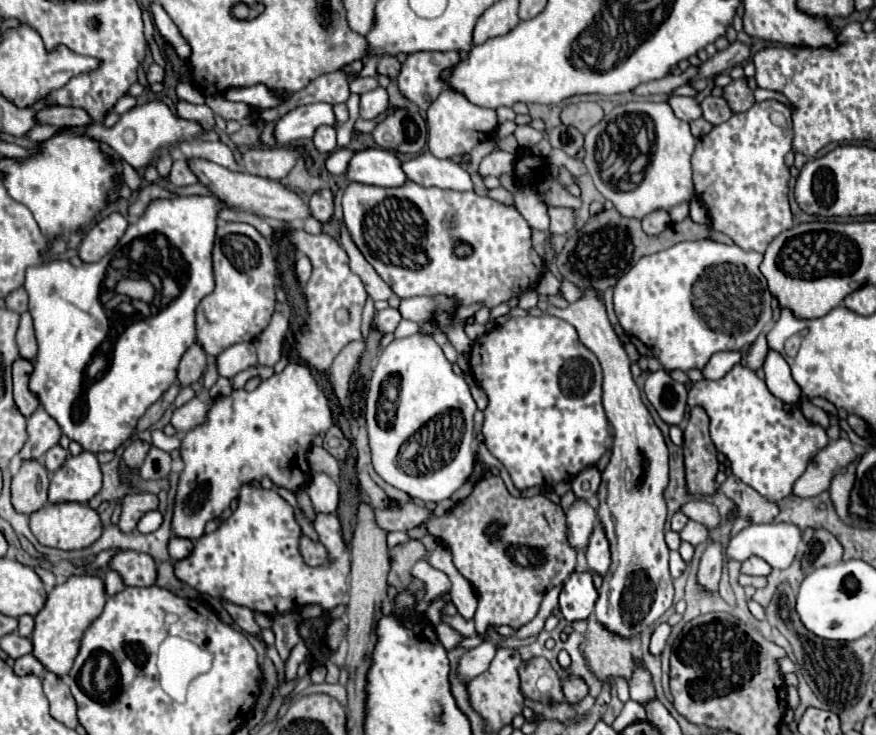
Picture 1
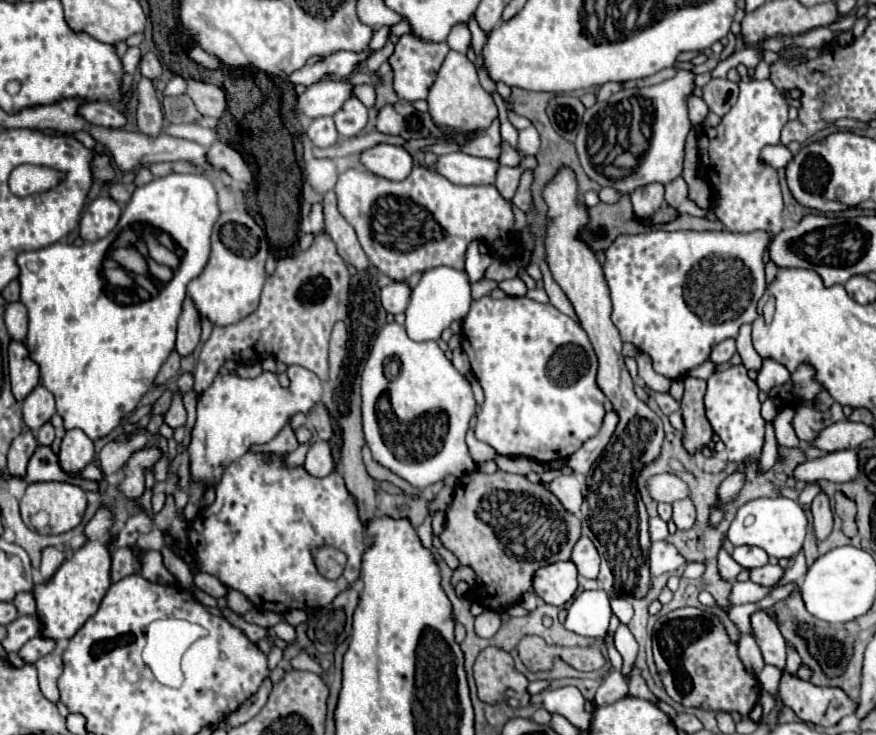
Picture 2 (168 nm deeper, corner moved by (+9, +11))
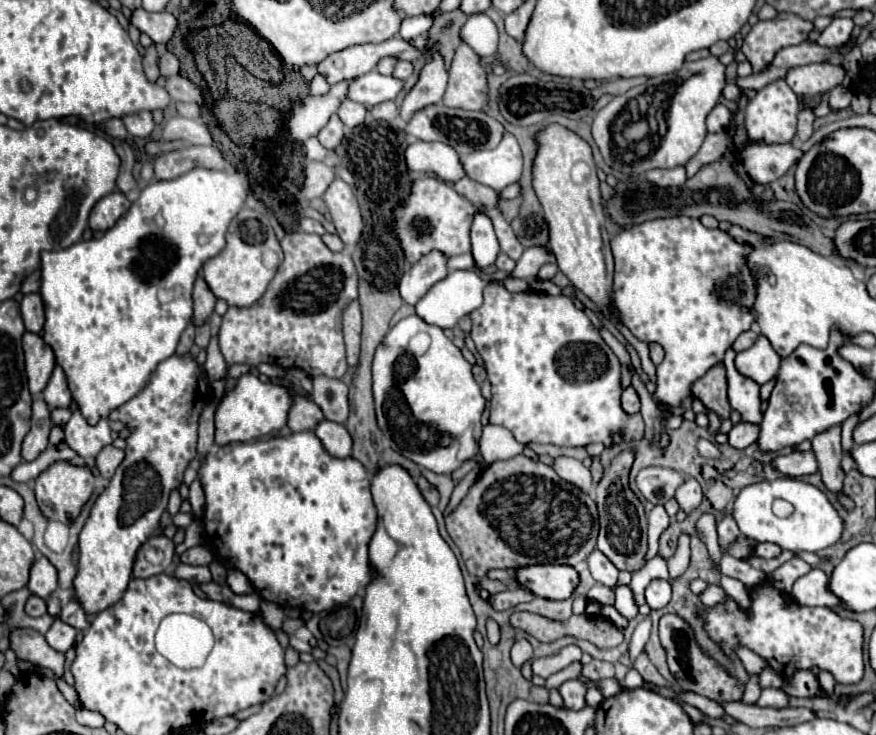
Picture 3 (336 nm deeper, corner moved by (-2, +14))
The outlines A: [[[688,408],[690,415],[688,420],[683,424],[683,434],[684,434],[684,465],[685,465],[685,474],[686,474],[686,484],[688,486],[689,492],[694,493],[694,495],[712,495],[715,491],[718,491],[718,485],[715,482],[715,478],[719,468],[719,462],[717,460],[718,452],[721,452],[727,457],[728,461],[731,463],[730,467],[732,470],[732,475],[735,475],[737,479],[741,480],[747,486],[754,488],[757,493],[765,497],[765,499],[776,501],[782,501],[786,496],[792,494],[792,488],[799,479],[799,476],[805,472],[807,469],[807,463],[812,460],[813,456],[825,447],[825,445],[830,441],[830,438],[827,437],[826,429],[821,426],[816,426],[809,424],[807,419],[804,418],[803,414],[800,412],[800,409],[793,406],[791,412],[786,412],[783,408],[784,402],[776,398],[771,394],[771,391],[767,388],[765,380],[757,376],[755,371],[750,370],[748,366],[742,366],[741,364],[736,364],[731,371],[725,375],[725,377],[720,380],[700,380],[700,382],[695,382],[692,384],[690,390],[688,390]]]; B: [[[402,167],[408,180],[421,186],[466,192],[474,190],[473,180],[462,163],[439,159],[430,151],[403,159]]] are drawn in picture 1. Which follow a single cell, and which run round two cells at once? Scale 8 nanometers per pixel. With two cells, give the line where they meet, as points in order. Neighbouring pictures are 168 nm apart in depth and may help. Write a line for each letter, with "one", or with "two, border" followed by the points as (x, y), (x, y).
A: two, border (689, 409), (693, 406), (701, 406), (706, 411), (709, 419), (710, 440), (718, 451)
B: one

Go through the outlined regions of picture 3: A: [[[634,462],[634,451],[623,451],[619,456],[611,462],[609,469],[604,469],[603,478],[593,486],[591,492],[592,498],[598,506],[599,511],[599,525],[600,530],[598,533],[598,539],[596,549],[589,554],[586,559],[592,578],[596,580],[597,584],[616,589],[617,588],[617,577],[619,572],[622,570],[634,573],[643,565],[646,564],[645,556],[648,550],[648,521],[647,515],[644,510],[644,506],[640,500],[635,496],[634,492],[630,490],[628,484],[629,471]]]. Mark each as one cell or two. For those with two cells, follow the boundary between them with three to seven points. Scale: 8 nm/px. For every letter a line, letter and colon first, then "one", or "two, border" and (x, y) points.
A: two, border (596, 549), (608, 559), (620, 570)

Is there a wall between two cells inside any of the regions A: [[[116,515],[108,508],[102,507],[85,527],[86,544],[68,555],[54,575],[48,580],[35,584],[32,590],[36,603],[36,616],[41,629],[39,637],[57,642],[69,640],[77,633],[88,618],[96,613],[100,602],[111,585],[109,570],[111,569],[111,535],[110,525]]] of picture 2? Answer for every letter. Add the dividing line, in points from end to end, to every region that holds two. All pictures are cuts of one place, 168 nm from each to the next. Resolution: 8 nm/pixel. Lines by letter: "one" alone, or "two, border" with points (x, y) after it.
A: one

